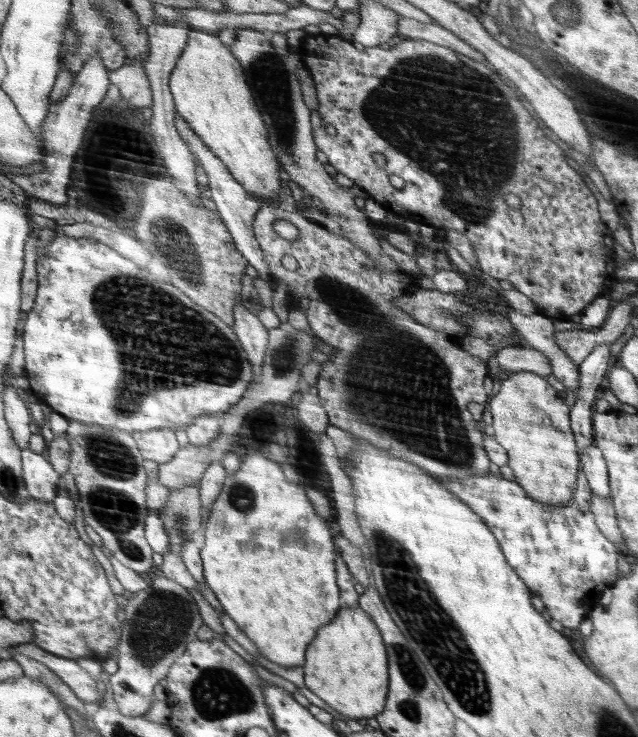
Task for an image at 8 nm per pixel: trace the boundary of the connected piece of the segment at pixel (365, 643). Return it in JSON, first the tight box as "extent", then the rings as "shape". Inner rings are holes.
{"extent":[304,606,389,718],"shape":[[[360,606],[340,608],[332,624],[320,628],[320,636],[307,649],[304,686],[318,694],[330,708],[348,718],[372,718],[384,711],[389,687],[389,666],[383,634]]]}

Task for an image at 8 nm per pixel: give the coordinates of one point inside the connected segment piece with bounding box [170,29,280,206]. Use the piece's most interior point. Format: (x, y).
(209, 85)

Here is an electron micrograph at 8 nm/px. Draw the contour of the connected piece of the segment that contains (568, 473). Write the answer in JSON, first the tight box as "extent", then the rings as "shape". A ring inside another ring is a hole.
{"extent":[486,373,578,508],"shape":[[[535,373],[502,374],[498,394],[486,405],[493,416],[493,437],[506,448],[514,478],[548,508],[568,504],[578,486],[578,452],[568,420],[568,404],[546,378]]]}

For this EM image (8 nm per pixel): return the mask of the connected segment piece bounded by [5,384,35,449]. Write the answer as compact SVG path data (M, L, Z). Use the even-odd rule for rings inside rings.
M7 385L5 403L7 404L7 419L15 433L17 443L24 449L30 448L30 440L35 435L32 432L32 411L26 404L26 399L20 398L18 388Z

